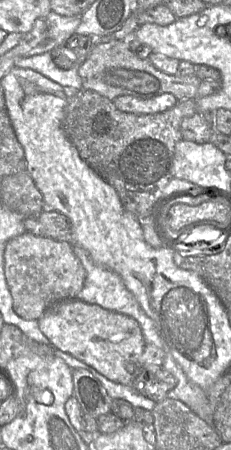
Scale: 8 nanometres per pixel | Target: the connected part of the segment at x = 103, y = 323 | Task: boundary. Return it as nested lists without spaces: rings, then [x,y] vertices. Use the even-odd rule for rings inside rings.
[[[74,298],[52,304],[38,319],[38,324],[41,332],[50,340],[54,348],[58,348],[95,368],[111,381],[130,385],[141,371],[141,355],[146,343],[139,323],[128,315]]]

